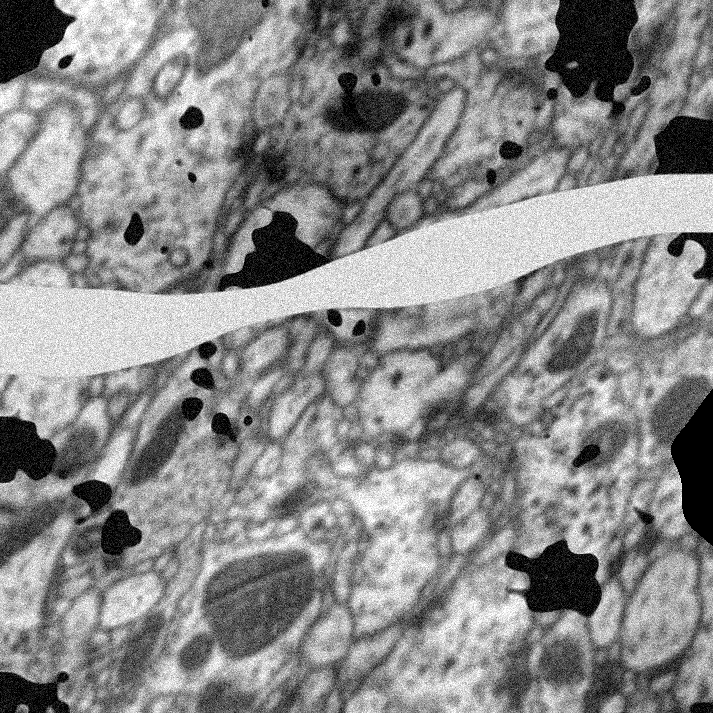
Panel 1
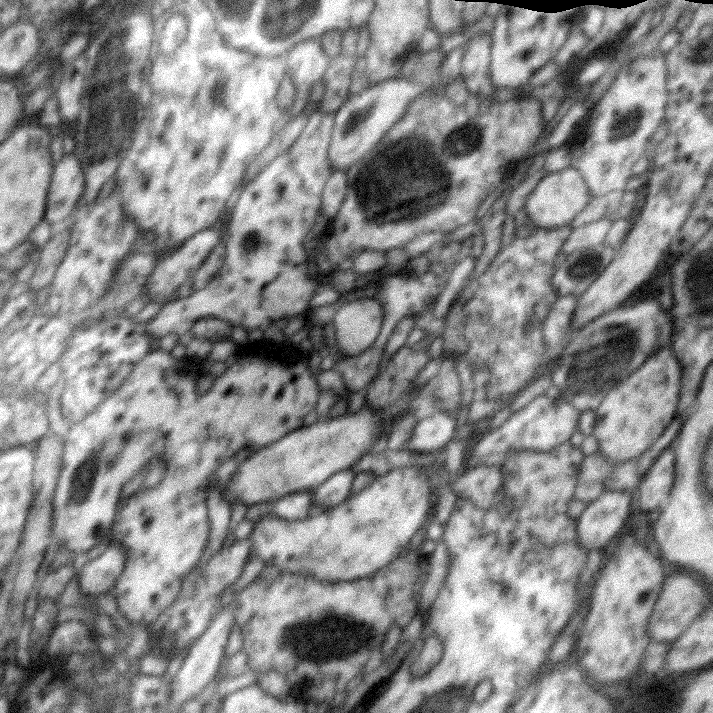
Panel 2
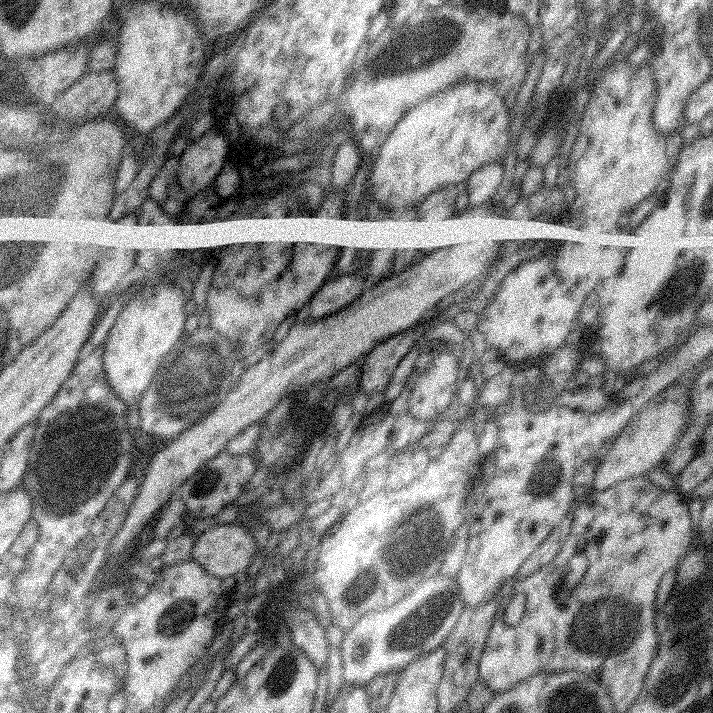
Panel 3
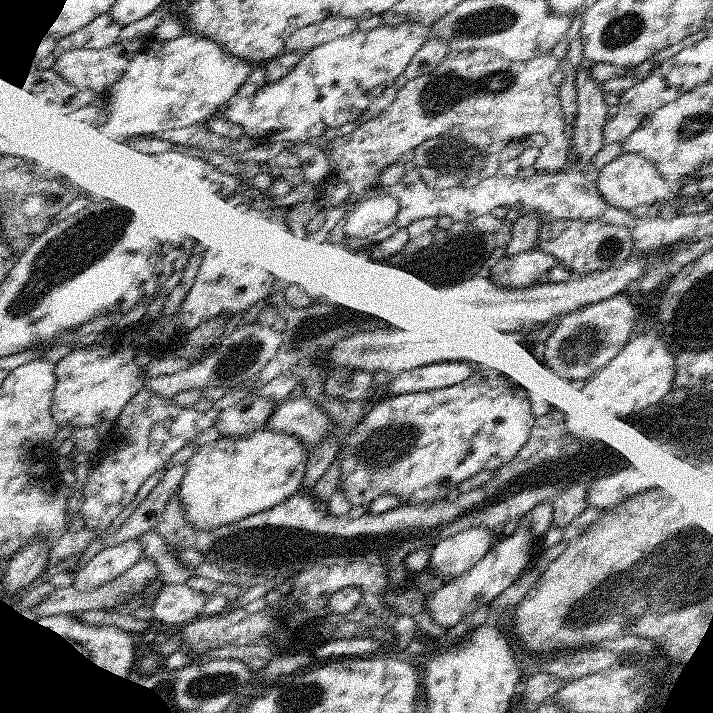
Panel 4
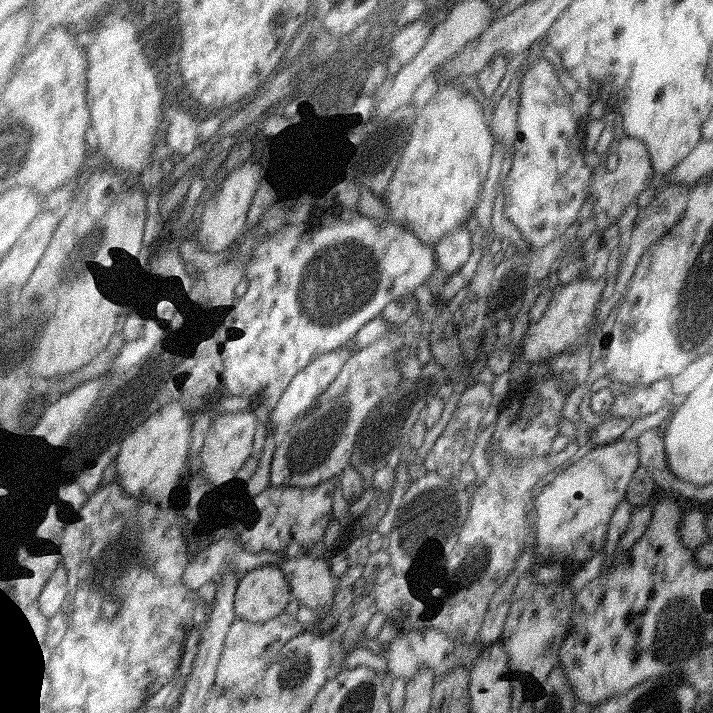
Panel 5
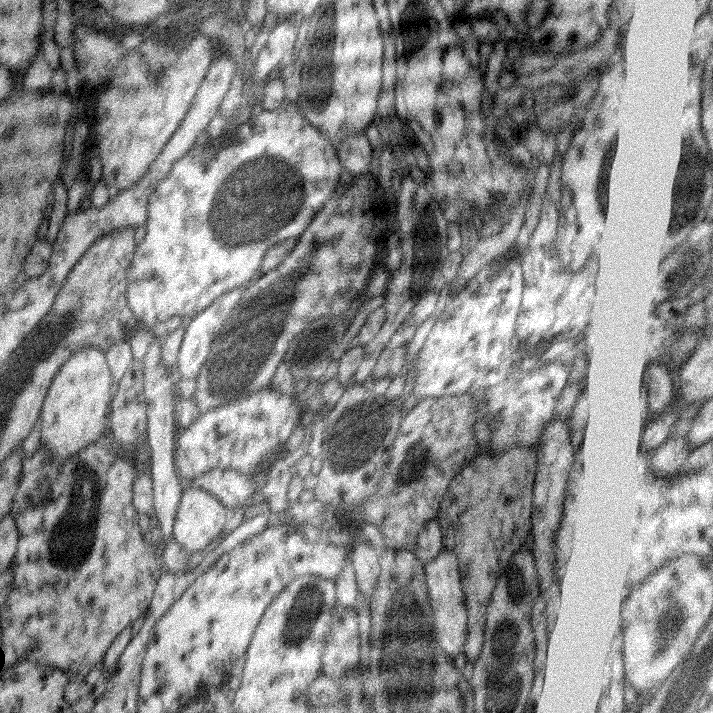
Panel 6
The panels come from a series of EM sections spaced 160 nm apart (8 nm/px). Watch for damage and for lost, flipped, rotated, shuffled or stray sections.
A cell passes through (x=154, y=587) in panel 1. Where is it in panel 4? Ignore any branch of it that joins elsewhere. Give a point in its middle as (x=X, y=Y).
(x=630, y=180)

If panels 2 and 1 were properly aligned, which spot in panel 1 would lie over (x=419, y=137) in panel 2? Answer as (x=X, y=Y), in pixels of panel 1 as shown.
(x=256, y=635)

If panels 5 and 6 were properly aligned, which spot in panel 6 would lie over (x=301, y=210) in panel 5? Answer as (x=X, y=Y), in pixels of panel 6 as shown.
(x=218, y=136)

